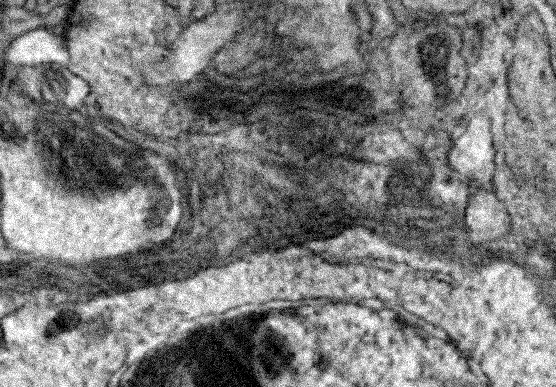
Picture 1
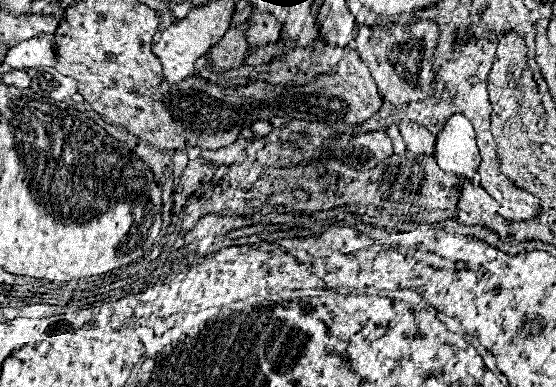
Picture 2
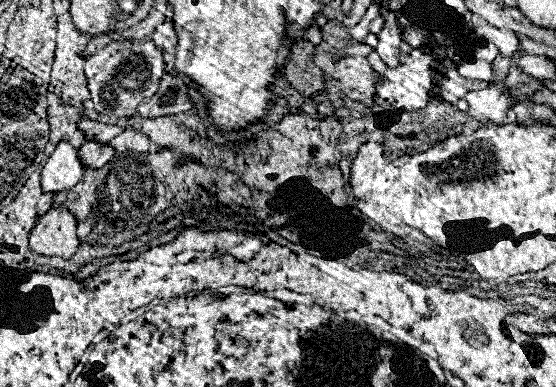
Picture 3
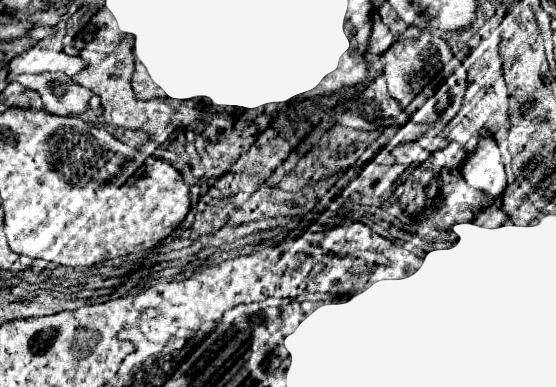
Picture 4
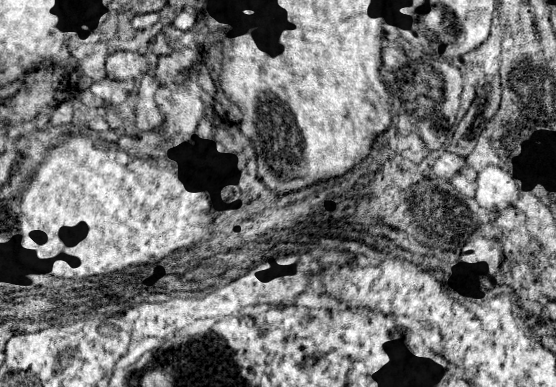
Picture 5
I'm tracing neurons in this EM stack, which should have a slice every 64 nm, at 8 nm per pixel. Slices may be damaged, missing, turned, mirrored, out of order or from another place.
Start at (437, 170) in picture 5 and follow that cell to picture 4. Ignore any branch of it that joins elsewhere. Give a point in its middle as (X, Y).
(409, 154)

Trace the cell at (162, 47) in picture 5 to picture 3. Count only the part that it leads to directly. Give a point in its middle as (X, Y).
(351, 76)

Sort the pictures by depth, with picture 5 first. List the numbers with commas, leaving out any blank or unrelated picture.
5, 3, 4, 1, 2

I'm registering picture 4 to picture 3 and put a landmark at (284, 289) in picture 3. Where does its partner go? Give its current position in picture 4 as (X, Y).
(268, 296)

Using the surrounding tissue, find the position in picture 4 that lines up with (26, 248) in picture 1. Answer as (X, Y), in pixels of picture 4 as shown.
(28, 248)

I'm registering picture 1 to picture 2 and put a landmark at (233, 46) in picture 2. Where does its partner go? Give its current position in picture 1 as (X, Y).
(259, 38)

